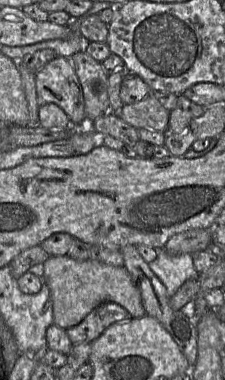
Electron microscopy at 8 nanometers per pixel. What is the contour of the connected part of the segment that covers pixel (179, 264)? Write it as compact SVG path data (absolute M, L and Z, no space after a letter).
M163 248L158 257L149 263L150 269L160 279L172 297L179 288L190 279L196 279L199 273L194 267L192 254L169 255Z

